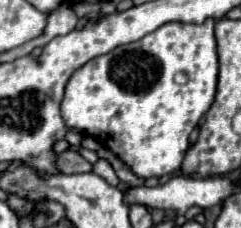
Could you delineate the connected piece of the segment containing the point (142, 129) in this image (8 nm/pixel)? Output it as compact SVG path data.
M215 20L203 24L167 22L137 42L115 48L81 66L67 82L61 102L61 116L69 128L95 136L105 148L115 152L135 176L161 178L181 168L189 146L189 134L209 110L217 88L217 50Z

